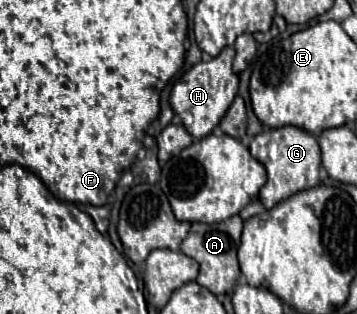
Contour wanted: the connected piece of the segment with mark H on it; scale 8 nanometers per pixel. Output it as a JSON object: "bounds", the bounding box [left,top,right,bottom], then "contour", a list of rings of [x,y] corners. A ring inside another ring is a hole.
{"bounds":[170,48,238,140],"contour":[[[224,48],[212,60],[194,64],[172,88],[170,106],[182,118],[182,124],[196,140],[208,136],[218,126],[218,122],[230,108],[234,96],[238,94],[238,76],[232,70],[232,60],[234,60],[234,48]]]}

